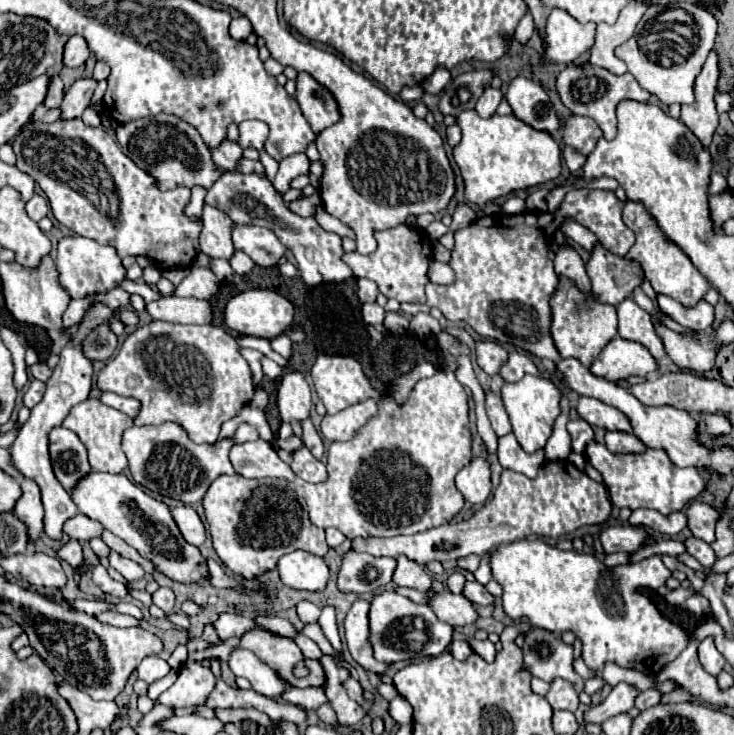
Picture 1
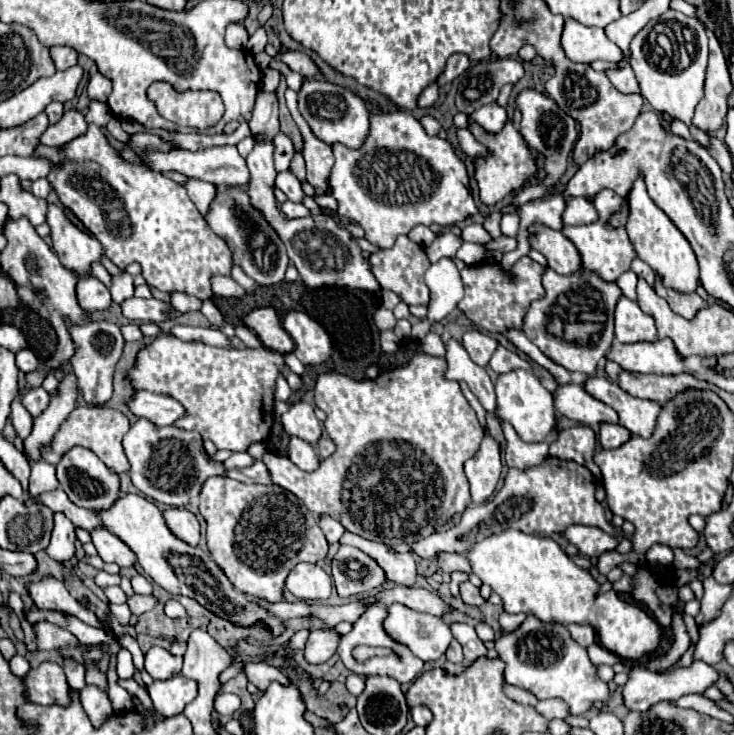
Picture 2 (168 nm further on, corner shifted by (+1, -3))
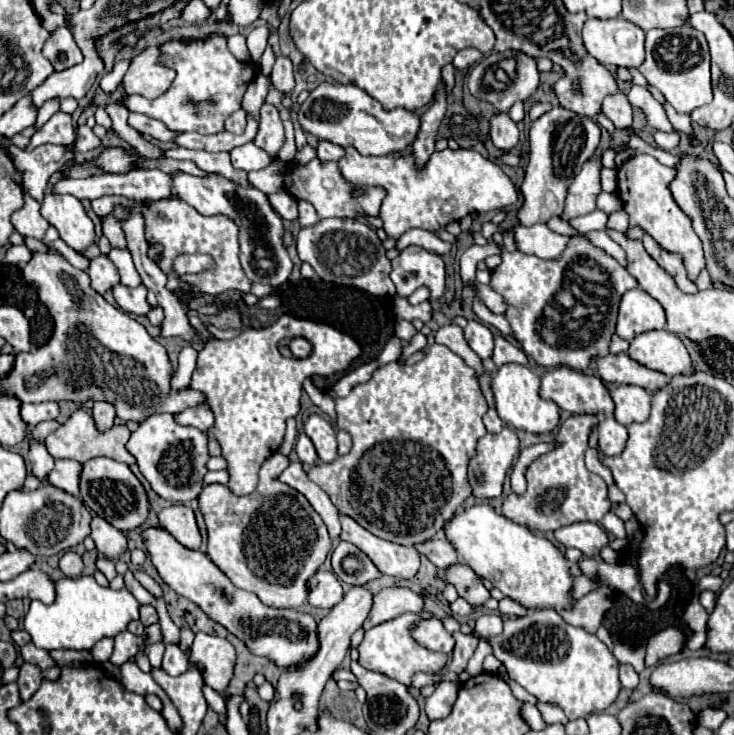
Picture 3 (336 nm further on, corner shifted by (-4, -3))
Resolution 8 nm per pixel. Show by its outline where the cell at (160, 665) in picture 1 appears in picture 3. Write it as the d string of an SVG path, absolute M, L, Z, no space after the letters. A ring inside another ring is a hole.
M167 645L167 651L163 655L163 669L169 675L181 675L181 673L185 673L189 669L189 659L179 647Z

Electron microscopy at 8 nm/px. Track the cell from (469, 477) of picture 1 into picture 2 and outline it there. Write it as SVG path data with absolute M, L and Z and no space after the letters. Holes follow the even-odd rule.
M484 437L478 453L464 463L464 473L470 483L472 503L484 503L496 489L502 471L500 447L492 437Z

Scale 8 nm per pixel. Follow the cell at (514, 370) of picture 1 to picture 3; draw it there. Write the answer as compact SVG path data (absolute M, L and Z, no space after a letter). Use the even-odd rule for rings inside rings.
M497 335L495 337L495 349L493 349L493 361L497 367L505 365L505 363L521 363L527 365L527 355L513 343L509 343L505 337Z

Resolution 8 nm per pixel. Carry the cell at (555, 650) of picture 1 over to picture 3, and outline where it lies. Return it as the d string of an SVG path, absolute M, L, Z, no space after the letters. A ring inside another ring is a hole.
M537 609L525 617L507 619L503 633L489 639L481 637L477 631L473 631L473 635L491 645L493 655L507 667L513 681L539 701L563 707L569 719L605 711L621 691L621 663L609 647L595 633L565 623L555 609Z

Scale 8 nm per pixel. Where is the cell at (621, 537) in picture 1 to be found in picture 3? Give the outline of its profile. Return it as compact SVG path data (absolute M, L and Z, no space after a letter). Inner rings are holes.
M573 523L555 531L555 539L565 547L575 547L587 557L597 557L599 551L609 545L609 537L599 523Z

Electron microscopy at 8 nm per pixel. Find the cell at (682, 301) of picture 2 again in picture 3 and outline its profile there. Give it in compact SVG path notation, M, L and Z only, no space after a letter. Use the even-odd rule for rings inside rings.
M649 233L643 235L643 243L645 243L645 247L647 247L647 253L649 253L663 269L667 269L667 271L671 271L671 275L675 275L681 291L687 291L687 293L695 293L695 291L697 291L695 283L687 277L687 269L685 269L685 263L683 263L683 257L681 257L681 255L669 253L669 251L665 251L663 247L659 247Z

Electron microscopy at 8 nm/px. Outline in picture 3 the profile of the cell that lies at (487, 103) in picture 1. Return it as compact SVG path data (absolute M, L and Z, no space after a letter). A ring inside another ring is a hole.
M499 113L491 119L491 131L489 131L489 137L493 141L493 145L503 151L503 153L509 153L511 149L517 147L519 143L519 129L517 125L509 119L507 113Z

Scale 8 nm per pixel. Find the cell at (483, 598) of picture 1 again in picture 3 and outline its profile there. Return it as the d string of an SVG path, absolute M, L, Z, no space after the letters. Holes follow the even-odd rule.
M455 563L439 571L439 579L447 585L453 585L459 597L463 597L469 605L483 605L491 597L485 585L481 583L481 577L463 563Z

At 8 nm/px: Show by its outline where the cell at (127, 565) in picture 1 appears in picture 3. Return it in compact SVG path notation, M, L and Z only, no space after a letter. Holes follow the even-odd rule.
M93 517L91 521L91 537L99 549L99 553L103 553L109 559L119 559L119 555L123 555L127 551L127 539L125 535L111 527L103 517Z

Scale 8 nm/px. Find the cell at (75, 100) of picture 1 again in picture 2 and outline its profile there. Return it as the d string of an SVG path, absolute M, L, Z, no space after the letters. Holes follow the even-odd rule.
M68 109L68 111L64 111L64 115L58 123L50 125L42 133L40 143L52 145L52 147L62 147L62 143L68 143L70 139L74 139L74 135L82 135L82 131L86 131L84 115L78 109Z

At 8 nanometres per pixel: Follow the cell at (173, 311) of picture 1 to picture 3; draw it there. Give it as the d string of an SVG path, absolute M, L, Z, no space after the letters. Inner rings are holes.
M115 285L113 289L113 297L117 301L117 305L131 313L131 315L147 315L149 313L149 303L147 303L147 287L139 285L139 287L125 287L125 285Z

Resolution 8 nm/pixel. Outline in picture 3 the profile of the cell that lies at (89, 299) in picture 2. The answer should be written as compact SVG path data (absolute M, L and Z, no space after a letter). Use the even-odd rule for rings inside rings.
M99 255L99 257L93 257L91 263L89 263L89 277L91 277L91 287L95 291L99 291L101 295L105 291L111 291L111 287L115 283L119 283L119 273L117 273L117 267L113 265L113 261L107 257L107 255Z

